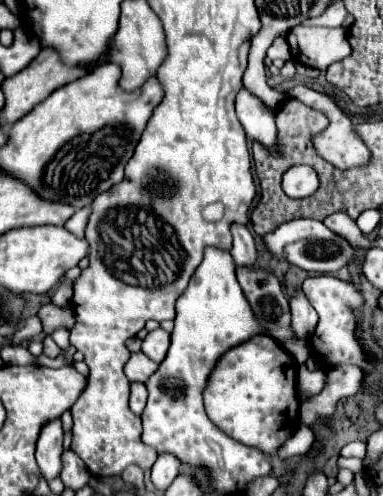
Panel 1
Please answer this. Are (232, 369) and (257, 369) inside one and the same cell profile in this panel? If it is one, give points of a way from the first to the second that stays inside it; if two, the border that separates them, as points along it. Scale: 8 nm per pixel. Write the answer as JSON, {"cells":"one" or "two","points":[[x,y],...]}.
{"cells":"one","points":[[244,366]]}

